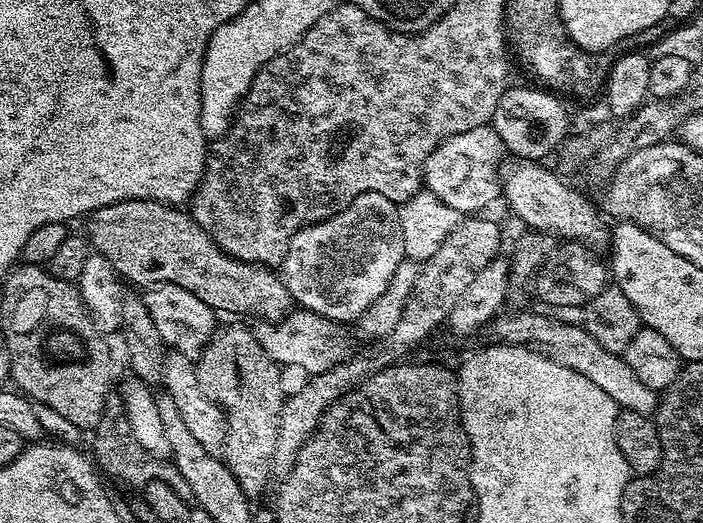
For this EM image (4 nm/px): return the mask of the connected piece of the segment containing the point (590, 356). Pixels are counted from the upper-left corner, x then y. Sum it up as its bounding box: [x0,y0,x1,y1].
[491,312,658,416]

